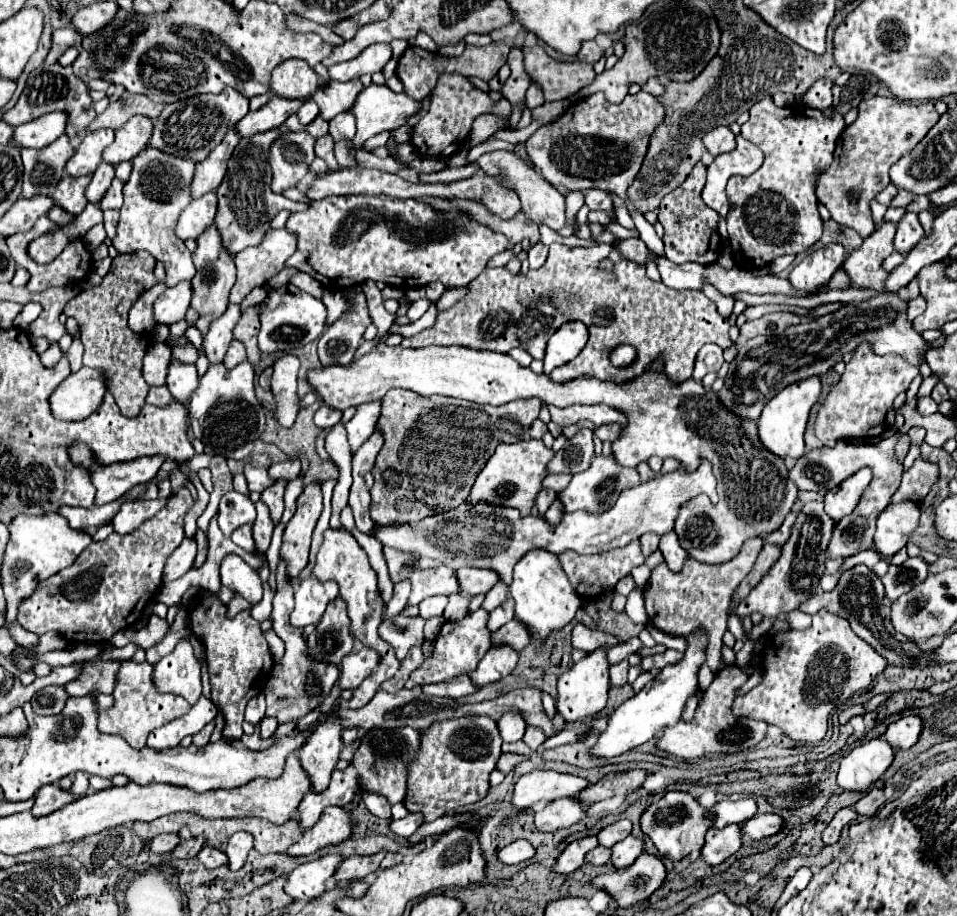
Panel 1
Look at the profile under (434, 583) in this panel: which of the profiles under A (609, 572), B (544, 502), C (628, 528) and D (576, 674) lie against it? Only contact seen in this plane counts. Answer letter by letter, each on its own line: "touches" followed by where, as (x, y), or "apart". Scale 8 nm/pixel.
A: apart
B: apart
C: touches (434, 568)
D: apart

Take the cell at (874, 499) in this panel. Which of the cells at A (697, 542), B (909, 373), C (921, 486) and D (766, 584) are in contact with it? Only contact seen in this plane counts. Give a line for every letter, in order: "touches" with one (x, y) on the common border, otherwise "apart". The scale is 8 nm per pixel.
A: touches (793, 481)
B: touches (836, 442)
C: touches (897, 487)
D: touches (829, 539)

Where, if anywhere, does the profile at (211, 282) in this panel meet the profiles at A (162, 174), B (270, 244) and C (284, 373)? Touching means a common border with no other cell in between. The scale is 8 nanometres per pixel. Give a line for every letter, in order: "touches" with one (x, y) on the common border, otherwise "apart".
A: touches (194, 265)
B: touches (234, 280)
C: apart

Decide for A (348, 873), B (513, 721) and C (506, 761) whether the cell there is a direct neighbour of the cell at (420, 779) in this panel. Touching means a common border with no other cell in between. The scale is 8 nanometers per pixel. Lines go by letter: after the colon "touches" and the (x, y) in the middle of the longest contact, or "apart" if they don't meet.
A: apart
B: touches (499, 732)
C: touches (497, 759)

